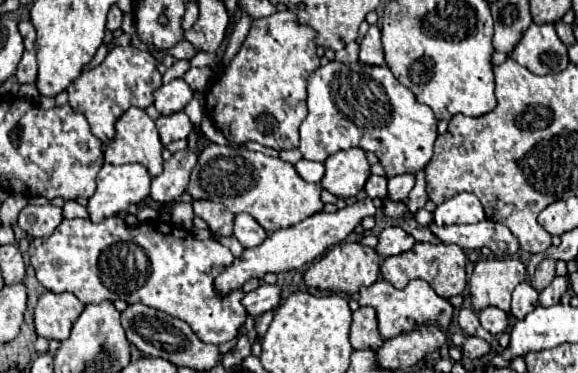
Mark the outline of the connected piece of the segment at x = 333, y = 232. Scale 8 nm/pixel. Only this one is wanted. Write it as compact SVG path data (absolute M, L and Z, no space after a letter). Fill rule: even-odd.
M364 198L360 202L348 204L344 210L338 210L334 214L318 212L314 216L308 216L306 220L302 220L296 226L290 226L290 228L278 230L274 234L268 234L268 238L260 246L244 250L242 256L232 262L232 266L224 268L224 272L220 272L216 276L214 288L216 288L218 296L226 296L228 292L240 290L244 286L244 282L248 282L254 276L264 278L264 274L268 274L268 272L278 274L278 272L288 272L288 270L302 268L304 264L312 262L316 256L324 254L326 248L330 248L334 244L340 244L360 224L360 220L364 216L374 216L374 214L376 214L374 202L370 198Z

